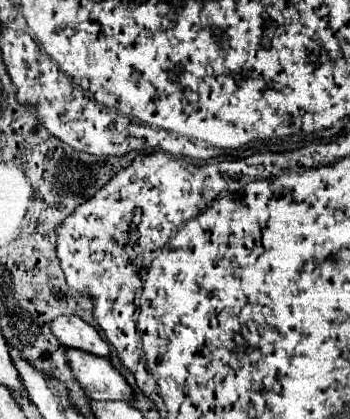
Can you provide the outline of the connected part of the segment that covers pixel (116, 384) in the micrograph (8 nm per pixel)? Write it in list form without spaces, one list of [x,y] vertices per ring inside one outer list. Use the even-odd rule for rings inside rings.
[[[71,347],[65,349],[65,357],[87,397],[97,401],[103,399],[131,403],[133,391],[121,373],[109,363],[109,359]]]

